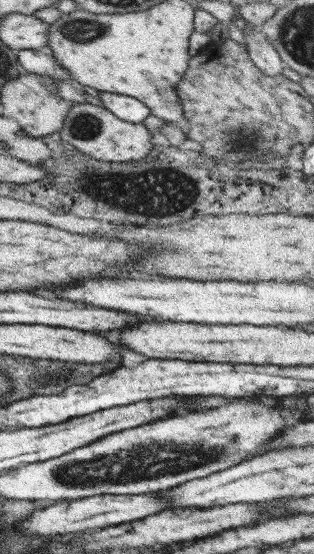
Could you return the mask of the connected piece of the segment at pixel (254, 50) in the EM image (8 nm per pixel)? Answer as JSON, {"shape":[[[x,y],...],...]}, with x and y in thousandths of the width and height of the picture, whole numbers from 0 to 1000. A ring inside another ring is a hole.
{"shape":[[[809,47],[803,51],[809,51],[809,56],[787,61],[774,60],[777,74],[787,81],[787,96],[799,108],[850,137],[892,135],[904,123],[904,114],[898,114],[901,110],[885,92],[879,92],[873,78],[854,74],[825,51]]]}

